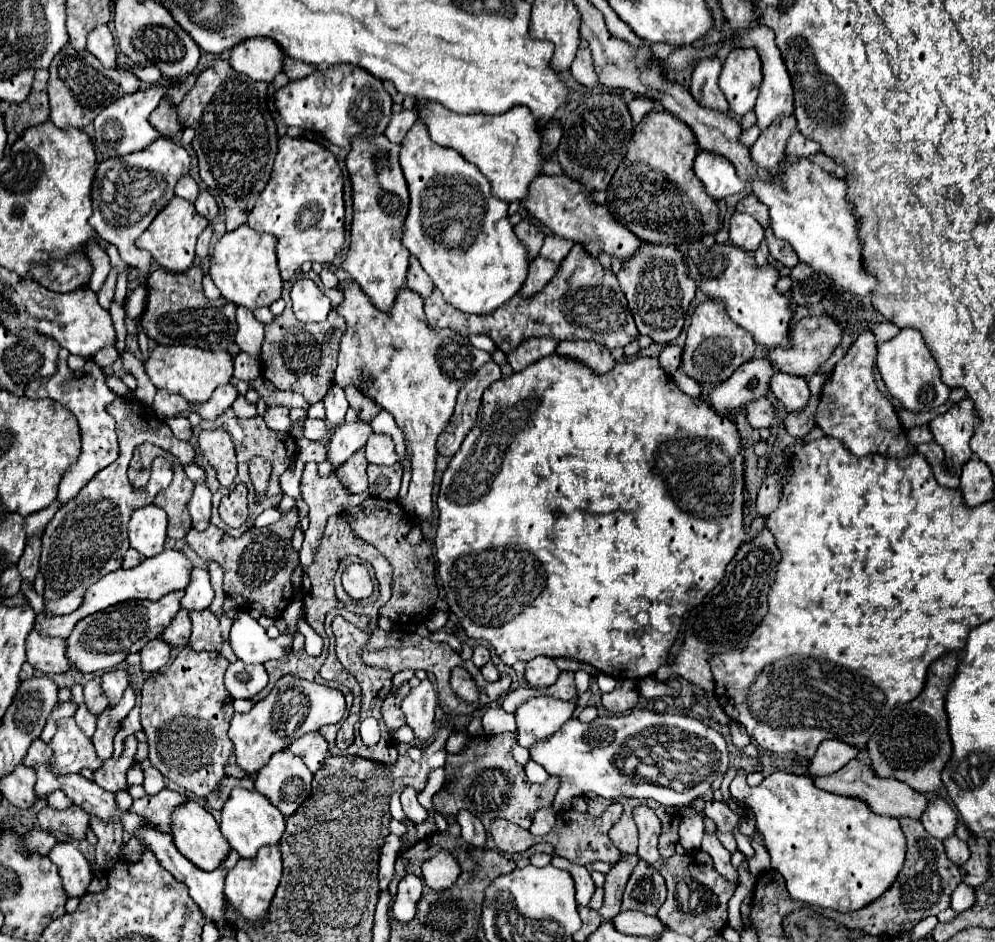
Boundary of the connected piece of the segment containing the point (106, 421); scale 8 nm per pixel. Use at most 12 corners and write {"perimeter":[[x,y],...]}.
{"perimeter":[[93,360],[25,386],[77,418],[81,452],[59,482],[63,506],[99,470],[117,460],[117,396]]}

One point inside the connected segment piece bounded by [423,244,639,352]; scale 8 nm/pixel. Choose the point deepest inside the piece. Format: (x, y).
(583, 301)

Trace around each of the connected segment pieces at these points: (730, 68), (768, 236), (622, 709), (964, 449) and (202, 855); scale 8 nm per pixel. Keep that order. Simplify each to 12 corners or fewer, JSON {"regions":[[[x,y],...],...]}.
{"regions":[[[753,48],[727,54],[719,88],[735,116],[755,106],[761,60]],[[765,230],[769,254],[783,266],[799,262],[793,246]],[[621,680],[603,694],[603,708],[625,714],[639,700],[637,682]],[[961,400],[929,426],[945,452],[949,472],[959,474],[973,456],[977,426],[973,400]],[[193,800],[175,810],[177,850],[205,872],[231,852],[219,824]]]}

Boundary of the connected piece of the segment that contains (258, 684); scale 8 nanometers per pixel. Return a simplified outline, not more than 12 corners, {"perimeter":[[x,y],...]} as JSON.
{"perimeter":[[233,662],[225,688],[251,698],[267,686],[263,664]]}

